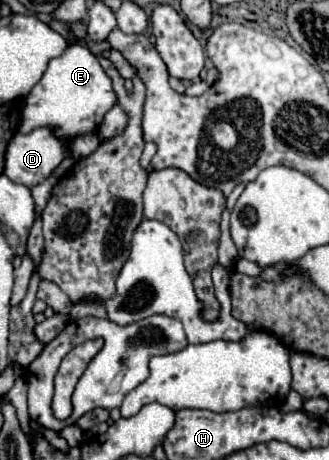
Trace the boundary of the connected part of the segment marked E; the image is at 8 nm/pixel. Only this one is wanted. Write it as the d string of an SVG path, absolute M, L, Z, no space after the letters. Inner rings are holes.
M71 44L61 56L49 62L43 78L25 96L19 132L29 134L35 128L49 128L57 138L65 138L69 142L77 136L99 130L103 116L115 106L115 102L117 96L113 92L111 78L101 68L97 56L81 44Z

